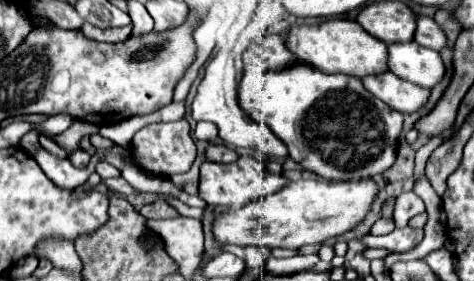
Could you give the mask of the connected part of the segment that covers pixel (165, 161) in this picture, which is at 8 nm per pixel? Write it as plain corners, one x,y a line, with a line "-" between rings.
179,120
179,122
153,122
143,126
131,140
131,148
135,154
135,164
151,174
151,176
161,176
161,178
169,178
173,174
183,174
191,168
195,156
197,156
197,148
195,142
191,138
191,126
187,120

